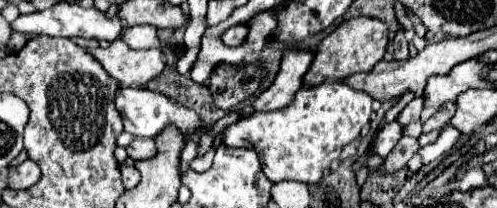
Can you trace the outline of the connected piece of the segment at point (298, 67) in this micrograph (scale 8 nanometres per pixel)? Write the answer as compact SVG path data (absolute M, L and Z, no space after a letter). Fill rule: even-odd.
M288 49L282 55L278 75L274 83L262 91L254 101L254 111L276 111L286 107L296 95L296 91L302 87L302 77L310 69L310 63L314 59L314 53L310 49Z

